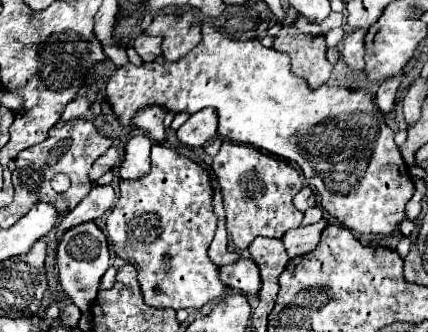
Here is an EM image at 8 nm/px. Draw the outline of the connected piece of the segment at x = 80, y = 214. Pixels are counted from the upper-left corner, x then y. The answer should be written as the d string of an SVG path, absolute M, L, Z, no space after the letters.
M94 184L92 190L88 192L86 198L82 198L82 202L64 214L64 218L60 220L58 228L56 228L56 244L60 242L62 234L78 224L84 224L84 222L90 222L90 220L96 220L100 218L102 214L106 214L114 204L114 190L112 186L98 186Z

